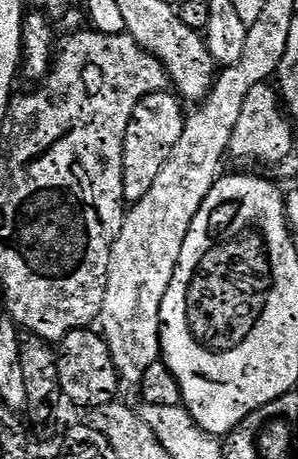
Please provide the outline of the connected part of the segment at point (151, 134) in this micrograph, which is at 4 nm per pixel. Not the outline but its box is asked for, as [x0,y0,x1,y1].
[124,92,185,203]

